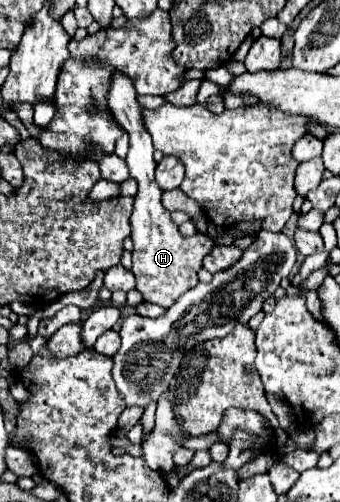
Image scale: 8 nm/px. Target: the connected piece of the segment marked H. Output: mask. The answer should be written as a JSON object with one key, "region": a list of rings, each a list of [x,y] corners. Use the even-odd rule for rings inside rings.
{"region":[[[116,73],[112,77],[108,105],[114,113],[114,119],[122,125],[122,129],[130,137],[130,151],[125,162],[130,169],[132,179],[138,183],[138,195],[134,197],[134,213],[130,217],[132,241],[134,241],[132,273],[138,283],[136,289],[142,291],[148,303],[156,303],[168,309],[172,303],[178,301],[182,293],[198,285],[198,271],[202,269],[202,259],[212,251],[214,241],[202,233],[196,233],[192,237],[182,237],[182,233],[178,231],[178,225],[170,219],[170,211],[162,207],[162,201],[160,201],[162,189],[154,181],[156,161],[152,159],[152,153],[154,153],[152,139],[144,127],[142,109],[136,99],[134,85],[128,77],[122,77],[122,73]]]}

